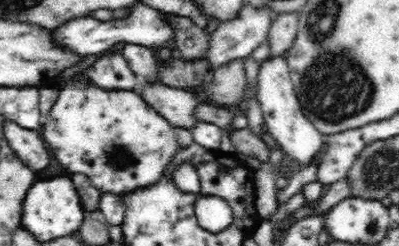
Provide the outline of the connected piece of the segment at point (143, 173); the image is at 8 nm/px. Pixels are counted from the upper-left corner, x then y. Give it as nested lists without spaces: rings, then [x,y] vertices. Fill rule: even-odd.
[[[83,76],[79,78],[83,82],[71,82],[59,92],[59,100],[51,108],[43,124],[41,136],[47,142],[53,156],[59,160],[59,164],[65,166],[69,172],[87,174],[95,188],[116,195],[128,195],[159,182],[161,175],[169,168],[181,147],[175,127],[134,90],[103,90],[87,82]]]

